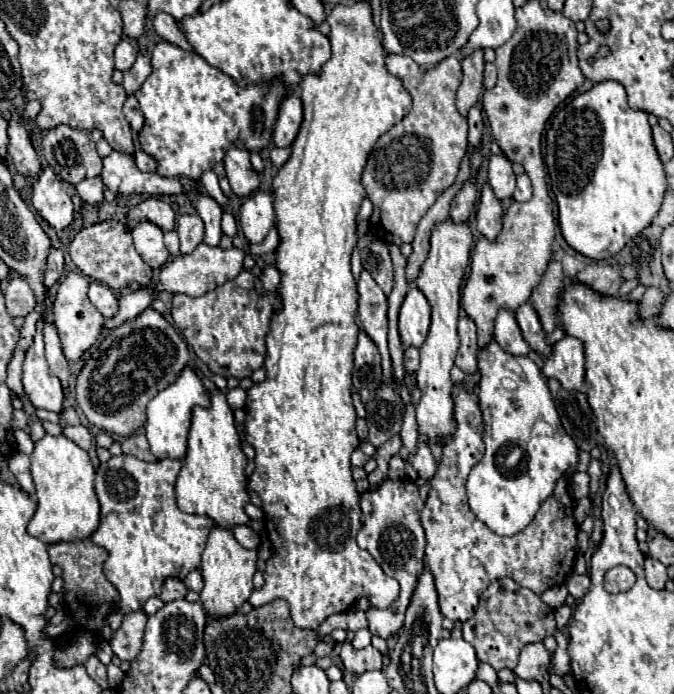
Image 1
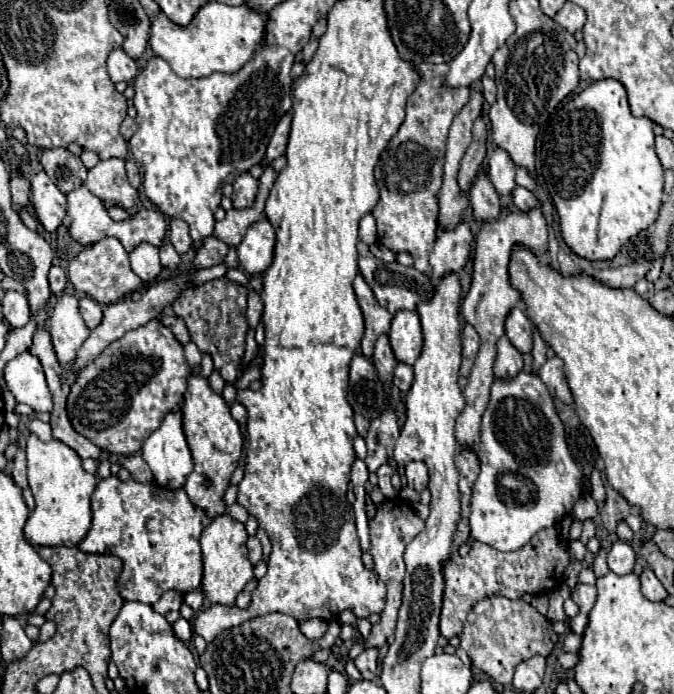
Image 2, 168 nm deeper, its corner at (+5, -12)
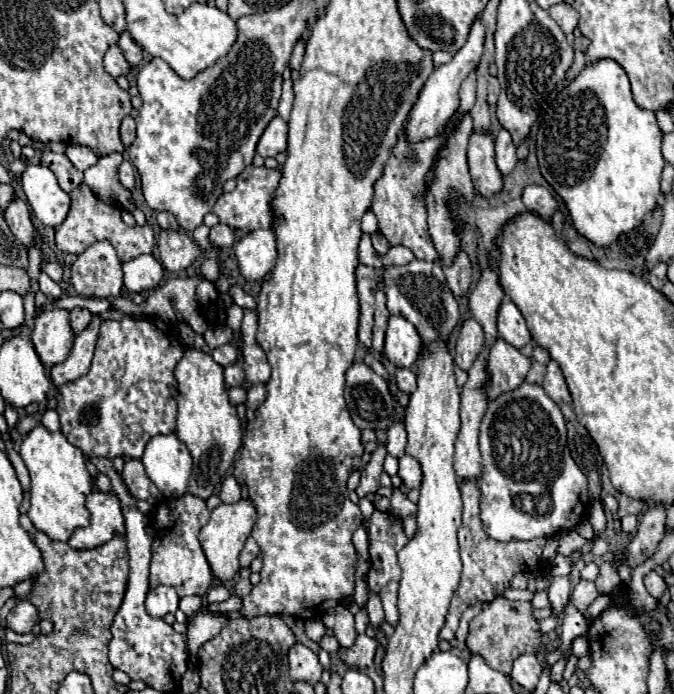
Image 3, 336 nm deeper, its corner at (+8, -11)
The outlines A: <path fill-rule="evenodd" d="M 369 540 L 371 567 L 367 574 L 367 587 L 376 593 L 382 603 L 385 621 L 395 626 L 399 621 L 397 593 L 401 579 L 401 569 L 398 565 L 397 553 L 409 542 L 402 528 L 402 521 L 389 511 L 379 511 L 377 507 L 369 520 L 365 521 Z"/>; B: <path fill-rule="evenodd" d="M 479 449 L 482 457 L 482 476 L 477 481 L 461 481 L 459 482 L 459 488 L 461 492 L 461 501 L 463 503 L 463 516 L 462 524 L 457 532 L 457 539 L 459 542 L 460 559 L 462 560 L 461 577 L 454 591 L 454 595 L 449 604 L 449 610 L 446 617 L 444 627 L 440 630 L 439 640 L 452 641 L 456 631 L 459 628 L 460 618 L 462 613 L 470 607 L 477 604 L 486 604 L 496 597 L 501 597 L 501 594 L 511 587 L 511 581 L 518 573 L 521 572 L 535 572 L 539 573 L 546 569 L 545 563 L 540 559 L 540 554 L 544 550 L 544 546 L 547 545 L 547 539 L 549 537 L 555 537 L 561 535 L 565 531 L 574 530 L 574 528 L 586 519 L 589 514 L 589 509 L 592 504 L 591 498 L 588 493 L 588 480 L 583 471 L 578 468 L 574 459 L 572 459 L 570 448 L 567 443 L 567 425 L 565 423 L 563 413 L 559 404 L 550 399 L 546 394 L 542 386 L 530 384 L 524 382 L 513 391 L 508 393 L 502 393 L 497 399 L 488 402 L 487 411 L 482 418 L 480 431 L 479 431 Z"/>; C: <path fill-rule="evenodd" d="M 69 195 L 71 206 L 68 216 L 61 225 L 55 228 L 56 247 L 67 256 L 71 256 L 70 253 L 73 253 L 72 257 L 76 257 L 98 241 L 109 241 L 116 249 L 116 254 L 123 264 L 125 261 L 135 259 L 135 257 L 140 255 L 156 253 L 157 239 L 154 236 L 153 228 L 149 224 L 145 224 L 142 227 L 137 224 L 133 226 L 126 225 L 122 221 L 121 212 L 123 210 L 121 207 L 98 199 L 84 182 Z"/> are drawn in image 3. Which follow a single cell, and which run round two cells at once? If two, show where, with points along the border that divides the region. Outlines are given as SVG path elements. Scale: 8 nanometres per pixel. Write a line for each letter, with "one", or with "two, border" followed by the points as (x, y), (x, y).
A: one
B: two, border (477, 481), (479, 518), (486, 533), (501, 541), (539, 537), (546, 540)
C: one

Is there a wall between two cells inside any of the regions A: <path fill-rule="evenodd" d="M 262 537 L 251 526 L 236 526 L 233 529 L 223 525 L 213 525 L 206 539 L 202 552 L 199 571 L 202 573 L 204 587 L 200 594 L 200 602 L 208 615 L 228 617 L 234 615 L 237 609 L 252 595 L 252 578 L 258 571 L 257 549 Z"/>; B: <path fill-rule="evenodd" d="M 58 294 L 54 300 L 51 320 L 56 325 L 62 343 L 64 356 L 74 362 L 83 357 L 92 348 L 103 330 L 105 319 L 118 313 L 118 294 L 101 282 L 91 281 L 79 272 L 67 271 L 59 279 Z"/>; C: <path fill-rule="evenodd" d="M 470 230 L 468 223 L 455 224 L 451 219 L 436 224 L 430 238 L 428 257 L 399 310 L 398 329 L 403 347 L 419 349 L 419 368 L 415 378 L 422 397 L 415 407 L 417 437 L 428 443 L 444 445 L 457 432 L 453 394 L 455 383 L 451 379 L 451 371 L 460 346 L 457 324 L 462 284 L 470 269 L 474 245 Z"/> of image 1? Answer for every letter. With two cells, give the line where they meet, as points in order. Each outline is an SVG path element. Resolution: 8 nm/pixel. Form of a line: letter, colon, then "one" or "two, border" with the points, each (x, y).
A: two, border (233, 529), (233, 536), (243, 547), (256, 550)
B: two, border (91, 281), (87, 289), (87, 298), (104, 319)
C: two, border (414, 283), (425, 297), (430, 309), (427, 335), (419, 348)

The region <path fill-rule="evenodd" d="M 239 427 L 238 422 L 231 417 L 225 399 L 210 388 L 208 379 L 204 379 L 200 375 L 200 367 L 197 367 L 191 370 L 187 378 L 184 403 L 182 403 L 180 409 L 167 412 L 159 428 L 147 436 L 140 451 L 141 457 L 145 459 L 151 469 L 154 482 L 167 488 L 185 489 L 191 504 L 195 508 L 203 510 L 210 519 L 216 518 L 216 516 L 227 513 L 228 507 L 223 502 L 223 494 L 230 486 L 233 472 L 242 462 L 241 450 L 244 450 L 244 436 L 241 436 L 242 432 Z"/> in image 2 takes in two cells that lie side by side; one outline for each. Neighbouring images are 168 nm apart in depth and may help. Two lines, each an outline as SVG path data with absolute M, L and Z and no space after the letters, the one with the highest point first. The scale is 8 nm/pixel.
M200 367L191 370L187 378L187 390L180 409L183 417L183 432L194 465L182 488L185 489L195 508L203 510L210 519L216 518L227 513L228 507L223 502L223 494L230 486L233 472L242 462L241 450L244 450L244 436L241 436L238 422L231 417L225 399L210 388L208 379L200 375Z
M181 409L165 414L159 428L151 432L144 440L140 453L153 473L154 482L159 484L159 486L182 488L182 486L185 485L187 476L192 472L194 465L191 451L189 451L189 445L187 444L186 436L183 432Z

